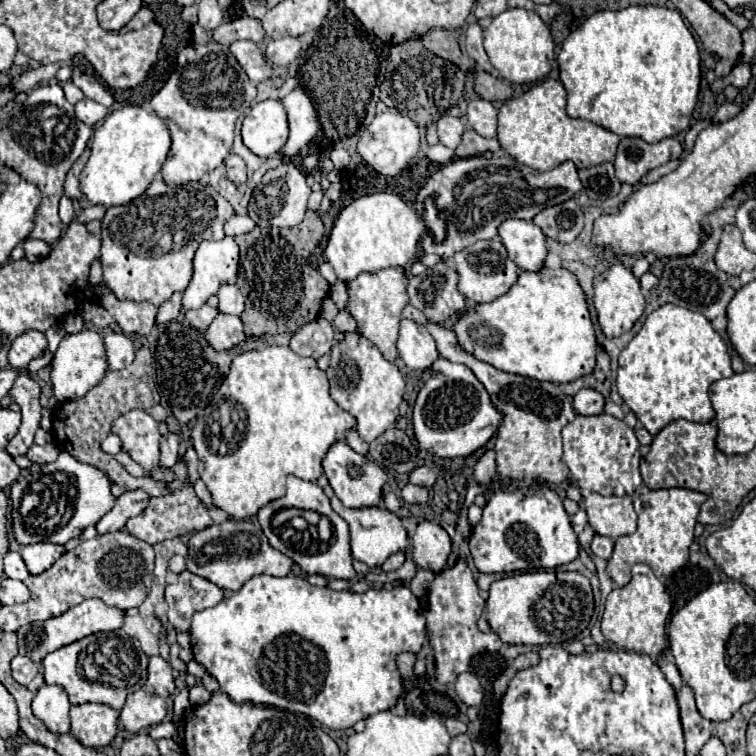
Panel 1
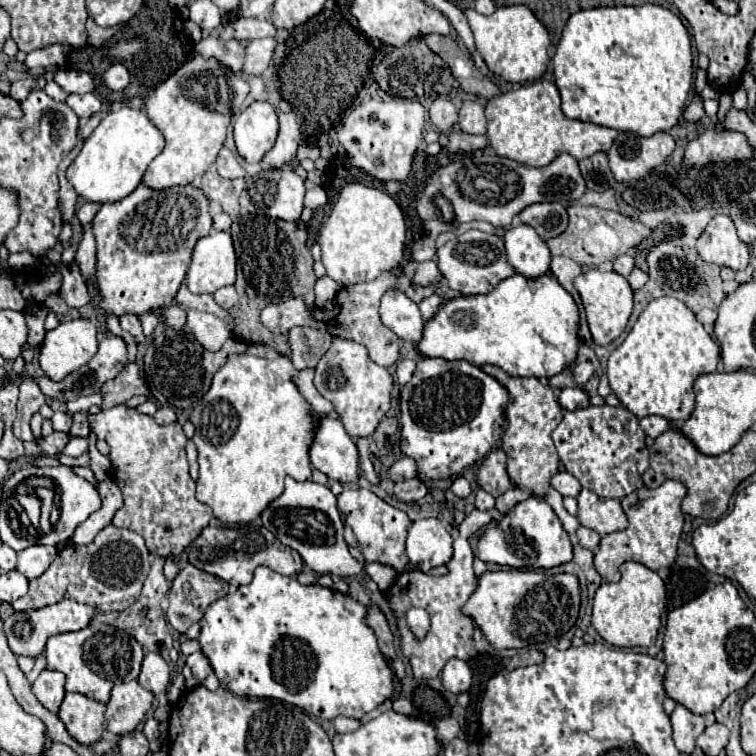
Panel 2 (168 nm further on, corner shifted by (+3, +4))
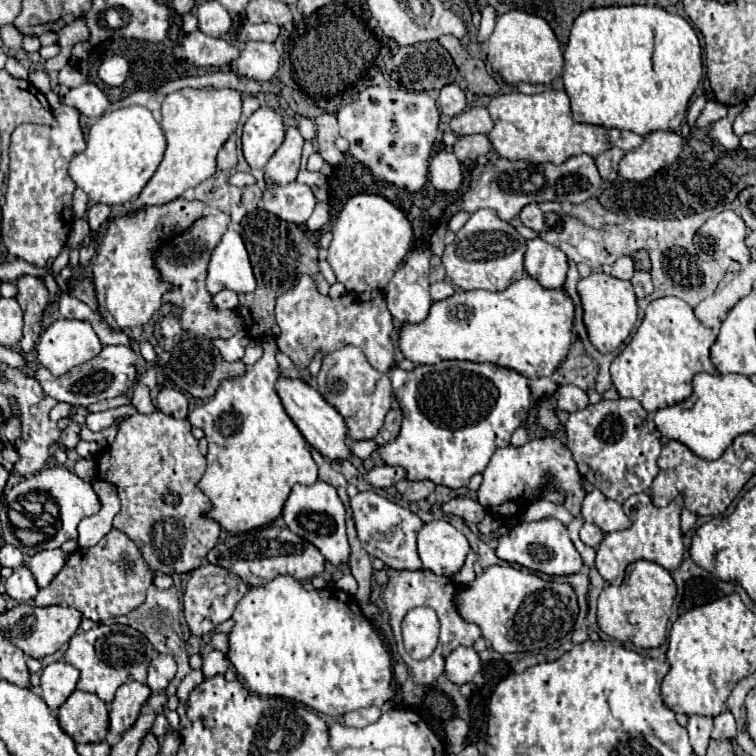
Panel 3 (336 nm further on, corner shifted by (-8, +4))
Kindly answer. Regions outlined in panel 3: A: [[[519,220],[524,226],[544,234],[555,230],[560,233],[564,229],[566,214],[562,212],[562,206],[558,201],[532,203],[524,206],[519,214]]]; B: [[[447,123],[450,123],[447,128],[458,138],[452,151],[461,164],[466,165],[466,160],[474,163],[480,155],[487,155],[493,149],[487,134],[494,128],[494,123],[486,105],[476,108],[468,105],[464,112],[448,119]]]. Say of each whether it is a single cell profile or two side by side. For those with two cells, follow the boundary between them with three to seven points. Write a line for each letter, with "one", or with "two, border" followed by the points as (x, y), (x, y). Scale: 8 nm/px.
A: one
B: two, border (486, 134), (471, 133), (457, 137)

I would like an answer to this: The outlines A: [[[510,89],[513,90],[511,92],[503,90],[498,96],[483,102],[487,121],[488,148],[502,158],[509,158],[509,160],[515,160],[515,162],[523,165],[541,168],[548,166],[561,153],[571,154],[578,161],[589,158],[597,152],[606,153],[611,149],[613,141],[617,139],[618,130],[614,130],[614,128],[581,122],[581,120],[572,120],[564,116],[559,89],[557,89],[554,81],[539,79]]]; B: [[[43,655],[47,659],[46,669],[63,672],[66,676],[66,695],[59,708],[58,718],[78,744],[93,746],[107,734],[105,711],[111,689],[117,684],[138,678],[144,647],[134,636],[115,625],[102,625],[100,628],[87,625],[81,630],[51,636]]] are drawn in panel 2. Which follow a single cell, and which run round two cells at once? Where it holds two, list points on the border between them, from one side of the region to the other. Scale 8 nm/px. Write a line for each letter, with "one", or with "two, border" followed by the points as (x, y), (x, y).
A: one
B: two, border (66, 693), (74, 691), (83, 693), (105, 705)

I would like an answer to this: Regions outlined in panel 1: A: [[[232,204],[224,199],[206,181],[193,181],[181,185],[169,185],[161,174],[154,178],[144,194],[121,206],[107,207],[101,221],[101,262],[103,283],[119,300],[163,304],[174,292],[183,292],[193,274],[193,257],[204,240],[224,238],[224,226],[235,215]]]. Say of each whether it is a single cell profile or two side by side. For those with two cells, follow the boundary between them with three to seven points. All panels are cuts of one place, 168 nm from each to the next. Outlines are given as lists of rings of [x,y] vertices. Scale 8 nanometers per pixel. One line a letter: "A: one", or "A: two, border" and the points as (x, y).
A: one

